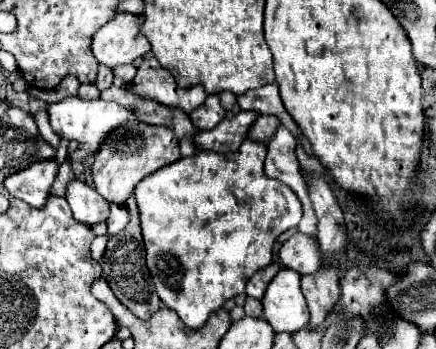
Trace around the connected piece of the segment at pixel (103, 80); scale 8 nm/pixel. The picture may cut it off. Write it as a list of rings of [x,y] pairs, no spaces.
[[[100,66],[100,70],[98,70],[98,76],[96,76],[96,88],[98,90],[106,90],[106,88],[110,88],[112,86],[112,68],[108,68],[108,66]]]

